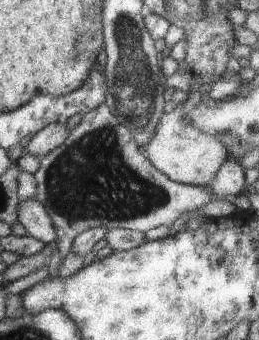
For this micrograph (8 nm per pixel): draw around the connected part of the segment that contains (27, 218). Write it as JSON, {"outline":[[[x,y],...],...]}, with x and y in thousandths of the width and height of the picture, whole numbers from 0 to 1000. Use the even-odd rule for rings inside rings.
{"outline":[[[108,582],[69,597],[69,641],[100,676],[100,688],[166,718],[216,709],[212,665],[181,635],[178,606],[139,582]]]}

